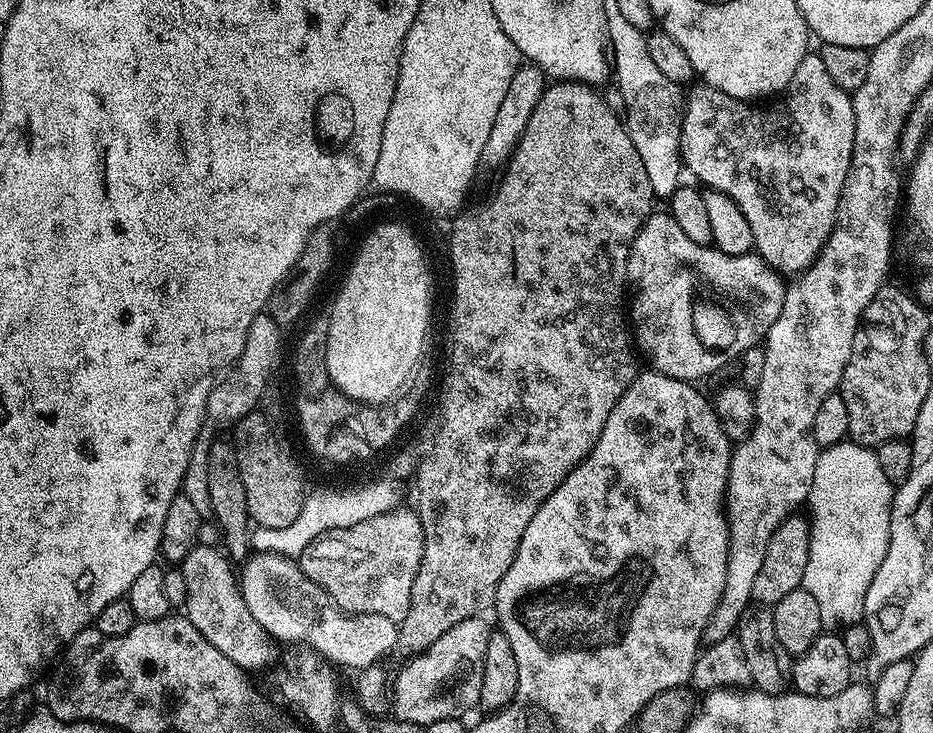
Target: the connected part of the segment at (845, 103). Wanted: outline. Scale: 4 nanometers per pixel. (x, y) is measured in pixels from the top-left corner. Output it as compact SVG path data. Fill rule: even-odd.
M809 54L798 62L798 70L794 70L794 78L789 82L779 98L773 99L765 108L759 108L759 103L739 100L730 94L722 94L722 90L707 86L693 87L686 96L686 103L683 105L683 124L681 126L680 155L683 159L683 167L689 172L692 171L699 183L705 189L713 192L721 192L730 197L746 214L746 222L750 222L750 234L754 234L754 248L768 265L775 268L781 274L799 274L808 268L816 260L817 252L822 250L822 246L828 241L828 235L832 232L832 227L836 224L836 211L840 195L844 189L844 183L850 170L852 161L852 151L854 150L854 106L852 96L844 92L830 79L822 58L818 54Z

